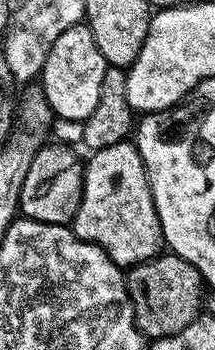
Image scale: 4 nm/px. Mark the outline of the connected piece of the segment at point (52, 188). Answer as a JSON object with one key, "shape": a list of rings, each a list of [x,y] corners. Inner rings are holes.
{"shape":[[[47,143],[32,158],[32,166],[24,178],[24,186],[20,190],[18,206],[21,215],[27,220],[39,220],[49,224],[69,225],[74,219],[76,210],[82,201],[82,178],[84,164],[73,147],[57,143]]]}

